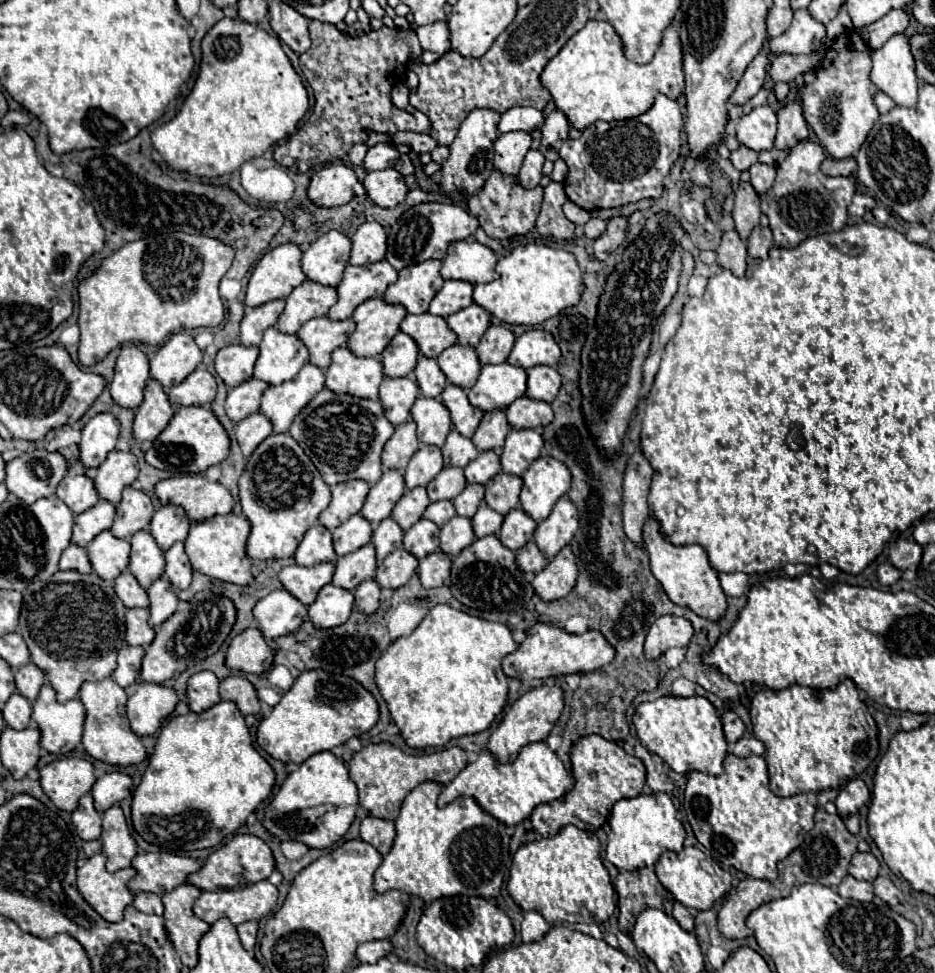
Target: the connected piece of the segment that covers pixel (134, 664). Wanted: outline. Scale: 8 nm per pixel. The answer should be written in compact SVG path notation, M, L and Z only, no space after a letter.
M125 645L119 655L117 655L117 669L113 671L113 679L117 685L127 687L139 679L139 669L141 669L141 659L143 659L143 649L141 647L131 647Z

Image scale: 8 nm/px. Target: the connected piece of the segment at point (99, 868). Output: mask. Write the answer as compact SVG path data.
M97 853L83 867L77 869L77 889L81 897L109 923L123 919L123 911L133 901L127 889L129 879L135 875L133 867L109 873L105 869L105 855Z

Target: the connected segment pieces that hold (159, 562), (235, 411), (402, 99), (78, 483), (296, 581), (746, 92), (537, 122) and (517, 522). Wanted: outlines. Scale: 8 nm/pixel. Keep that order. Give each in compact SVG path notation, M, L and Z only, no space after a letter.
M139 531L131 537L129 571L143 589L149 589L151 583L163 575L165 557L149 531Z
M249 379L249 381L233 387L227 395L227 401L225 401L227 417L233 423L239 423L245 417L257 413L259 403L261 403L261 395L265 389L267 389L267 383L259 381L259 379Z
M403 83L395 85L395 87L393 87L393 91L391 91L391 101L393 101L393 105L395 105L395 107L405 109L405 107L409 105L409 89L407 89Z
M67 475L59 485L55 495L65 501L65 505L75 513L83 513L99 503L99 495L95 491L95 485L85 475Z
M319 563L313 567L289 565L279 571L279 581L283 589L287 589L295 599L299 599L307 607L315 601L319 589L331 583L333 571L335 571L333 563Z
M759 53L747 67L745 75L741 77L737 89L733 91L729 103L733 105L745 105L761 87L763 87L763 81L767 77L767 65L769 65L769 59L767 55Z
M513 107L507 113L501 115L499 121L499 133L509 133L509 131L535 131L543 127L543 113L533 109L533 107Z
M513 509L505 515L503 527L499 531L499 541L507 547L507 549L521 549L527 541L533 539L533 533L537 529L537 523L523 511L523 509Z

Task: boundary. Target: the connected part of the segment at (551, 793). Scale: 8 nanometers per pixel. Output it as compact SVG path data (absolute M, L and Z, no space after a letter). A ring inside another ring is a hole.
M541 741L525 745L519 757L509 765L501 765L491 753L481 751L475 763L469 763L449 785L441 789L437 807L451 803L455 797L473 797L481 809L497 821L505 825L519 825L521 821L529 819L537 805L561 799L571 789L571 785L573 781L569 779L557 753L553 753L547 743Z

